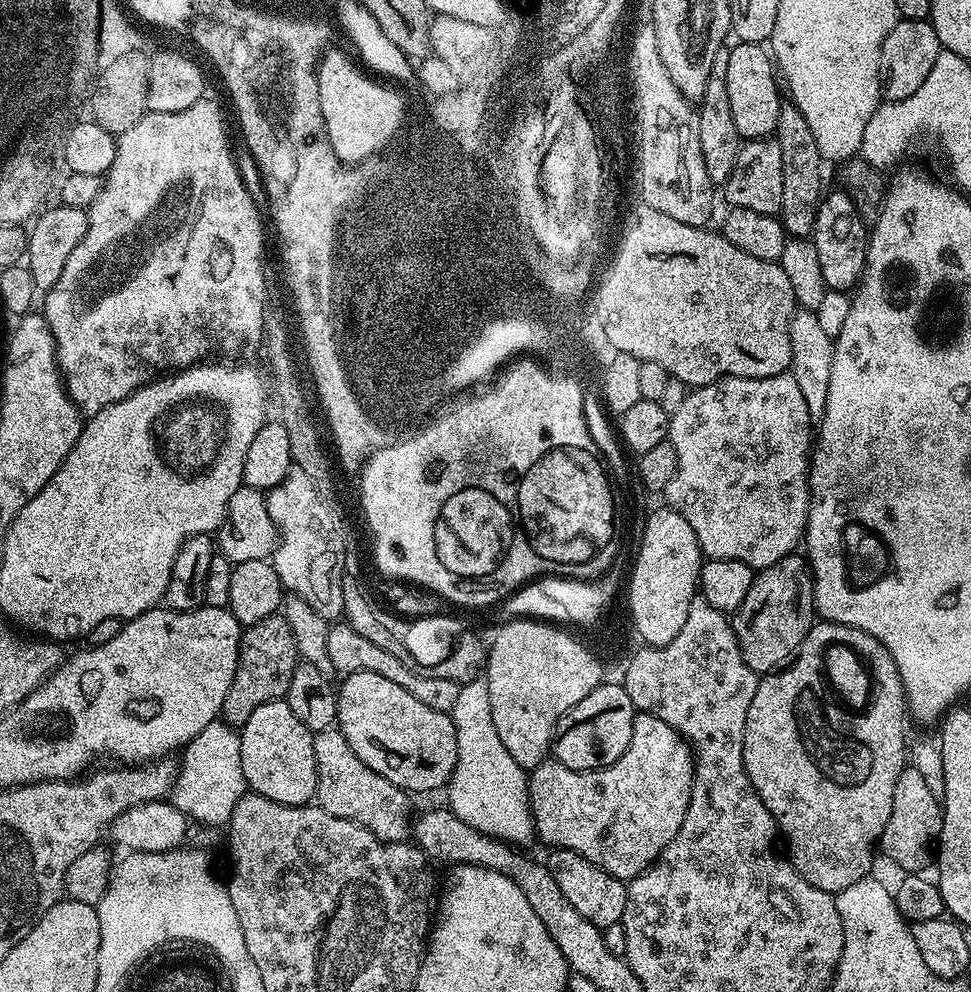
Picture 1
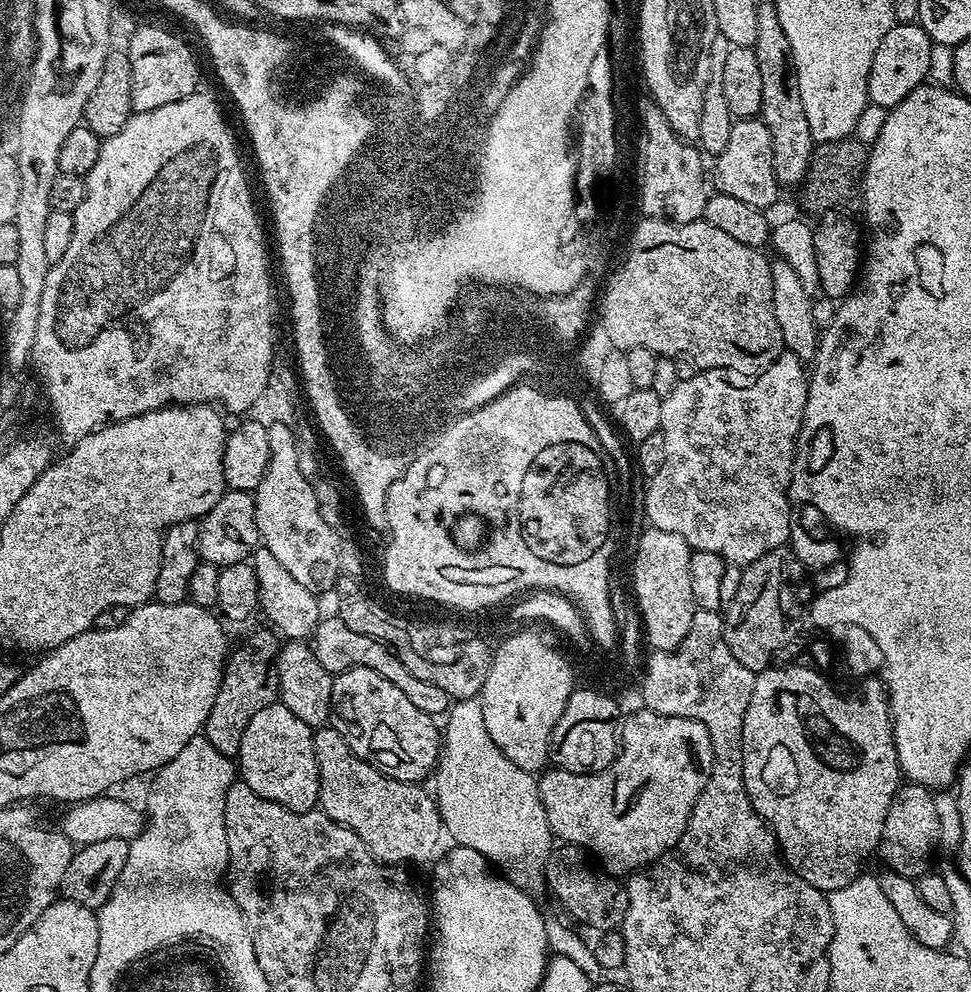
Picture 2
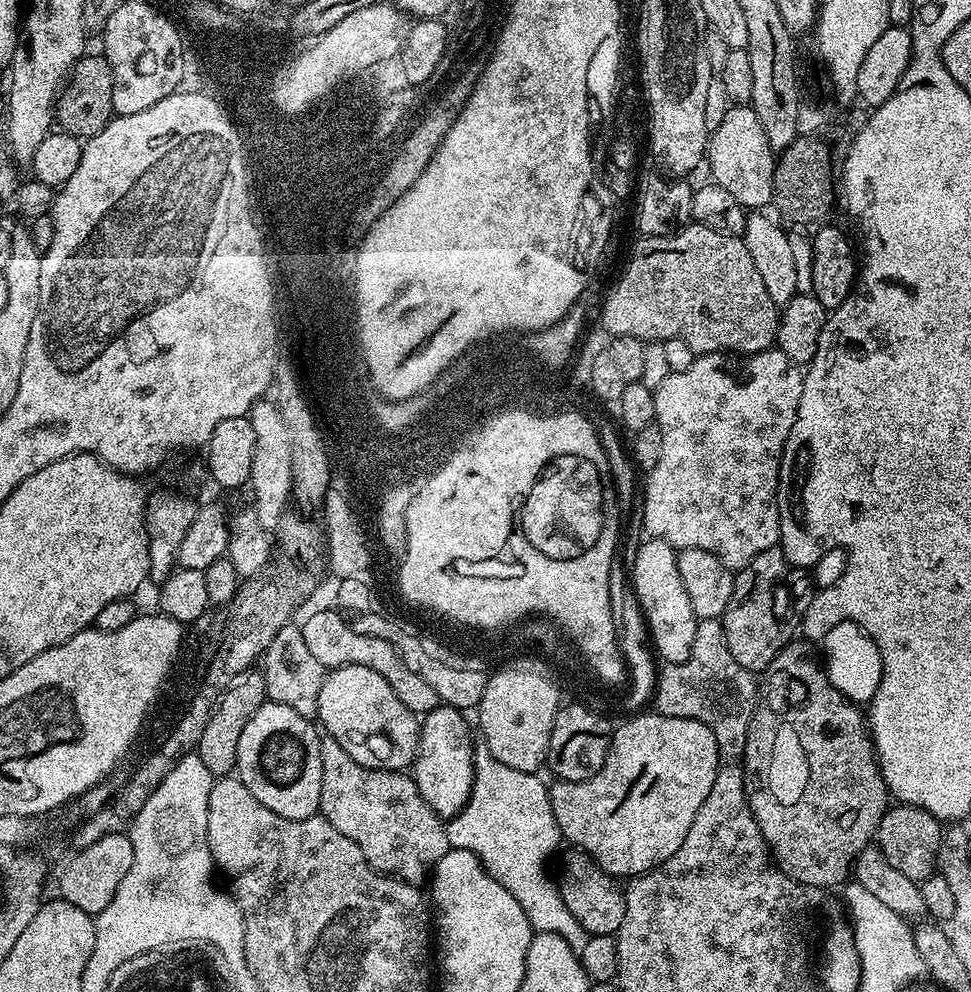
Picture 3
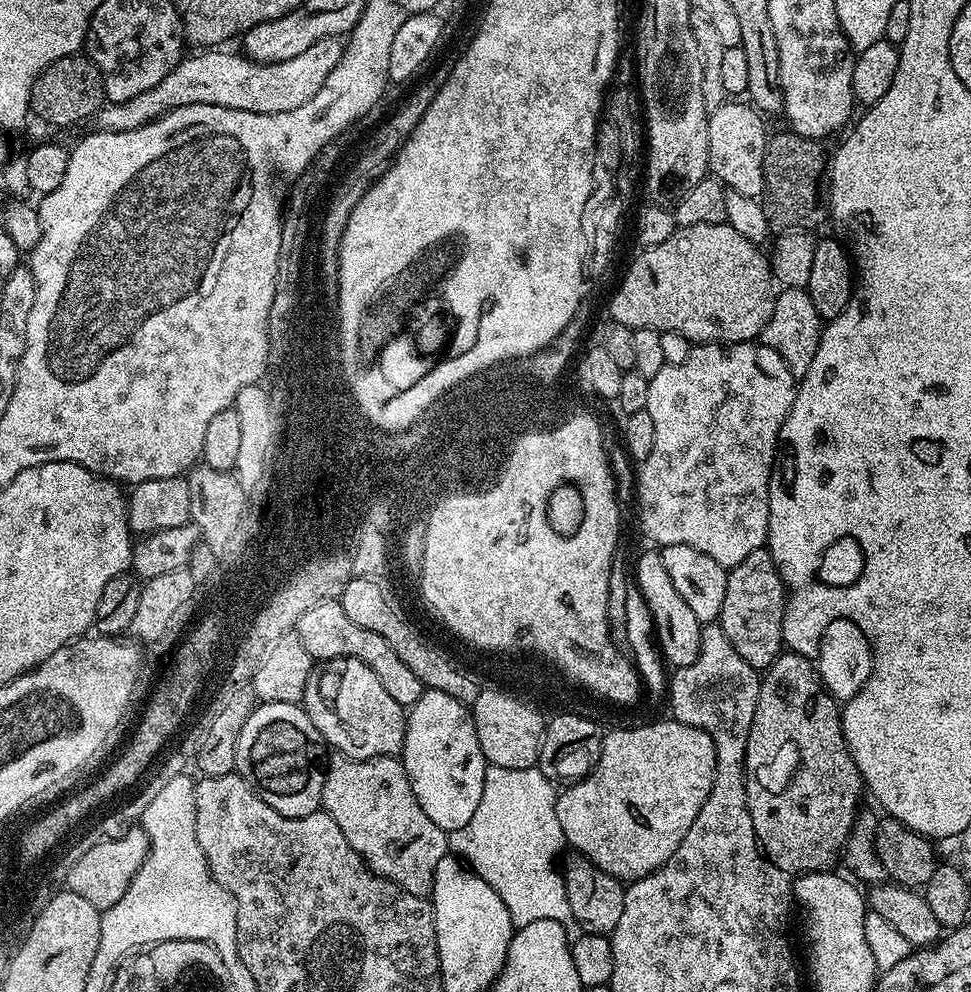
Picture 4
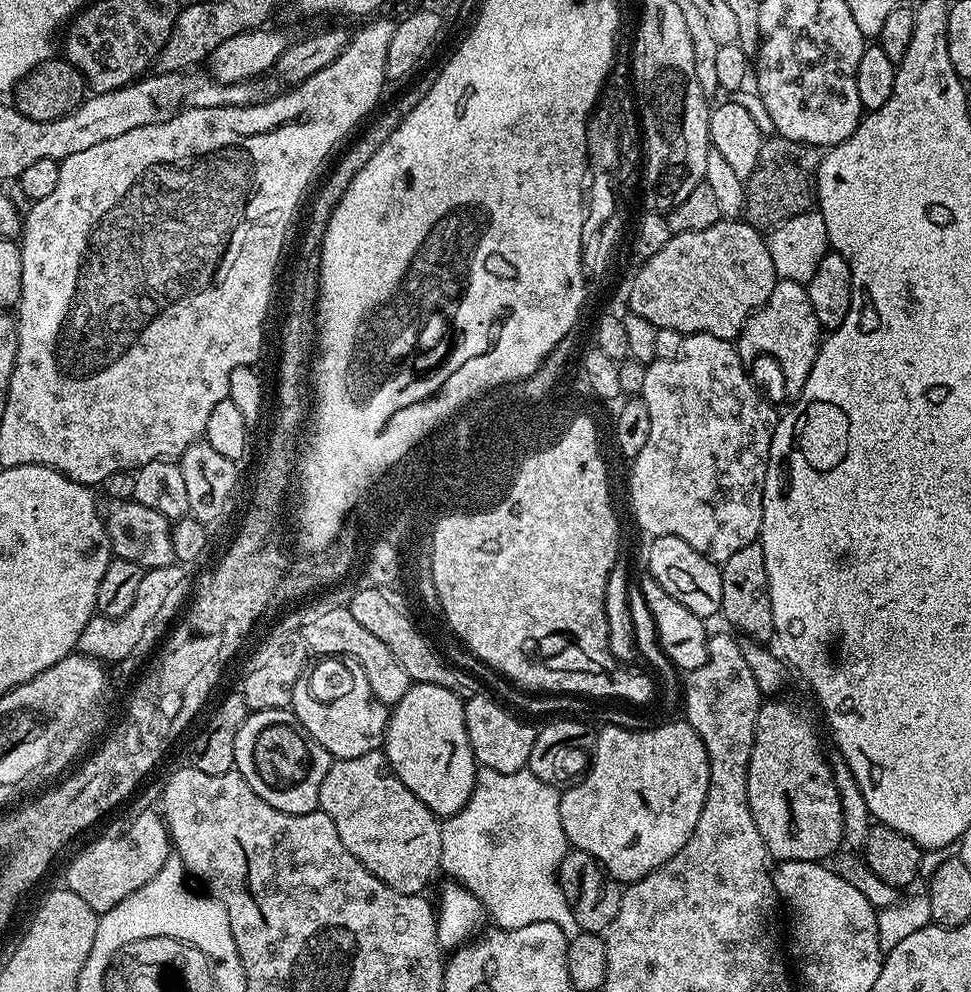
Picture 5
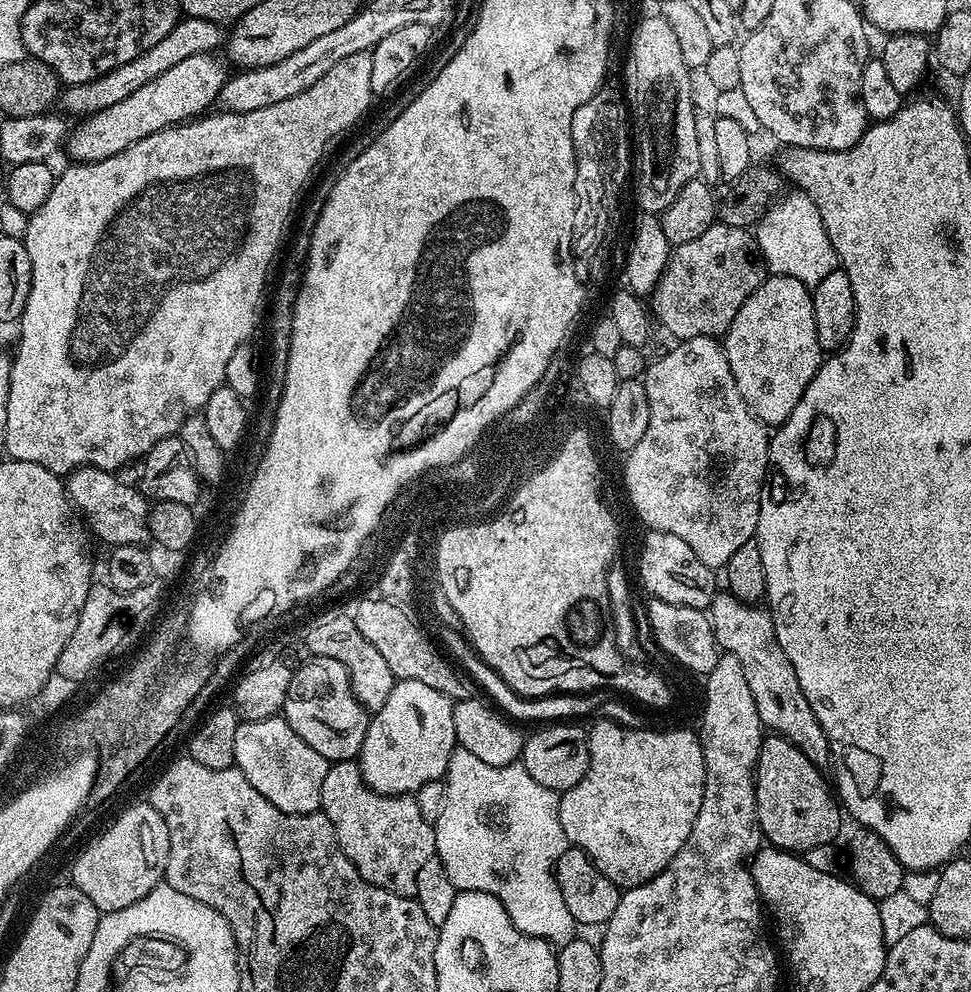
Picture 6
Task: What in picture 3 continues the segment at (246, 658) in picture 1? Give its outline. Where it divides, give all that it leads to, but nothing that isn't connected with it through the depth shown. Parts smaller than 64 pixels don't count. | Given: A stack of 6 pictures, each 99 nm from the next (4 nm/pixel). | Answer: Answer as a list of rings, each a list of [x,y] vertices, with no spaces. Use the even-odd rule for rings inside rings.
[[[249,670],[234,677],[229,688],[221,694],[220,700],[212,706],[210,720],[198,747],[198,755],[213,777],[219,778],[236,772],[238,741],[242,739],[242,730],[246,730],[246,722],[250,722],[250,718],[258,714],[258,710],[267,700],[268,691],[263,671]]]

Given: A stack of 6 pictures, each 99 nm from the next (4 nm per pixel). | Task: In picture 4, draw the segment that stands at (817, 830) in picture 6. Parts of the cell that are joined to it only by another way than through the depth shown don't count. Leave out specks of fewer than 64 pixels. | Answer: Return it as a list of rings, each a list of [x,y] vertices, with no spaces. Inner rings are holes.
[[[791,650],[781,651],[775,662],[763,673],[760,682],[760,693],[758,694],[758,706],[754,710],[754,722],[750,726],[750,738],[746,742],[746,762],[744,763],[744,777],[746,778],[746,798],[748,799],[748,809],[750,818],[754,822],[754,834],[760,844],[760,850],[768,857],[768,861],[778,870],[789,874],[799,874],[801,872],[826,872],[833,867],[832,864],[841,859],[844,851],[844,843],[848,840],[850,830],[856,821],[856,813],[860,800],[860,791],[865,791],[866,785],[860,777],[858,766],[846,746],[846,738],[842,730],[840,721],[841,705],[837,699],[831,695],[820,680],[817,672],[817,665],[811,659]]]

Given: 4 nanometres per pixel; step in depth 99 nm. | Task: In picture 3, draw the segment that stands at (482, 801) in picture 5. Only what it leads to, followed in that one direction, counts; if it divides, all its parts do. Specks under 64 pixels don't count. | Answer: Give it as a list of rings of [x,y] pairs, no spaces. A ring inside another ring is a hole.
[[[477,747],[472,793],[464,809],[447,821],[448,842],[451,847],[474,853],[485,870],[498,883],[506,886],[506,890],[510,890],[514,898],[518,898],[518,906],[522,906],[533,930],[553,932],[566,938],[566,942],[578,954],[586,946],[588,931],[578,922],[578,918],[574,918],[574,914],[570,914],[570,910],[566,910],[557,881],[553,877],[551,880],[547,870],[544,869],[552,856],[552,851],[562,844],[562,837],[554,818],[554,810],[550,806],[549,785],[547,783],[544,785],[540,778],[534,772],[523,772],[513,770],[511,766],[502,766],[502,762],[494,759],[487,748]]]

